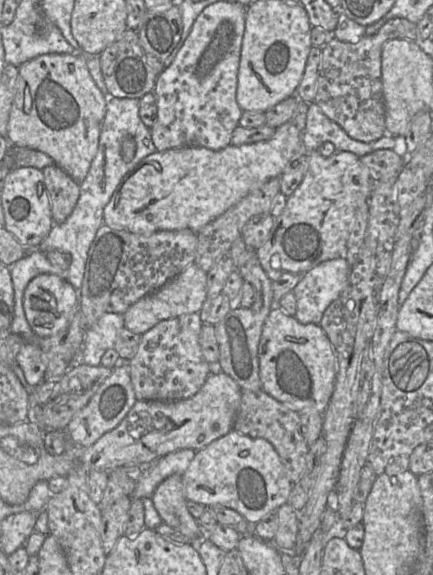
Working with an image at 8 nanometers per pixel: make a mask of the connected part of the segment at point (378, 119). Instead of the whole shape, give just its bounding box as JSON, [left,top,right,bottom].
[313,18,417,143]

